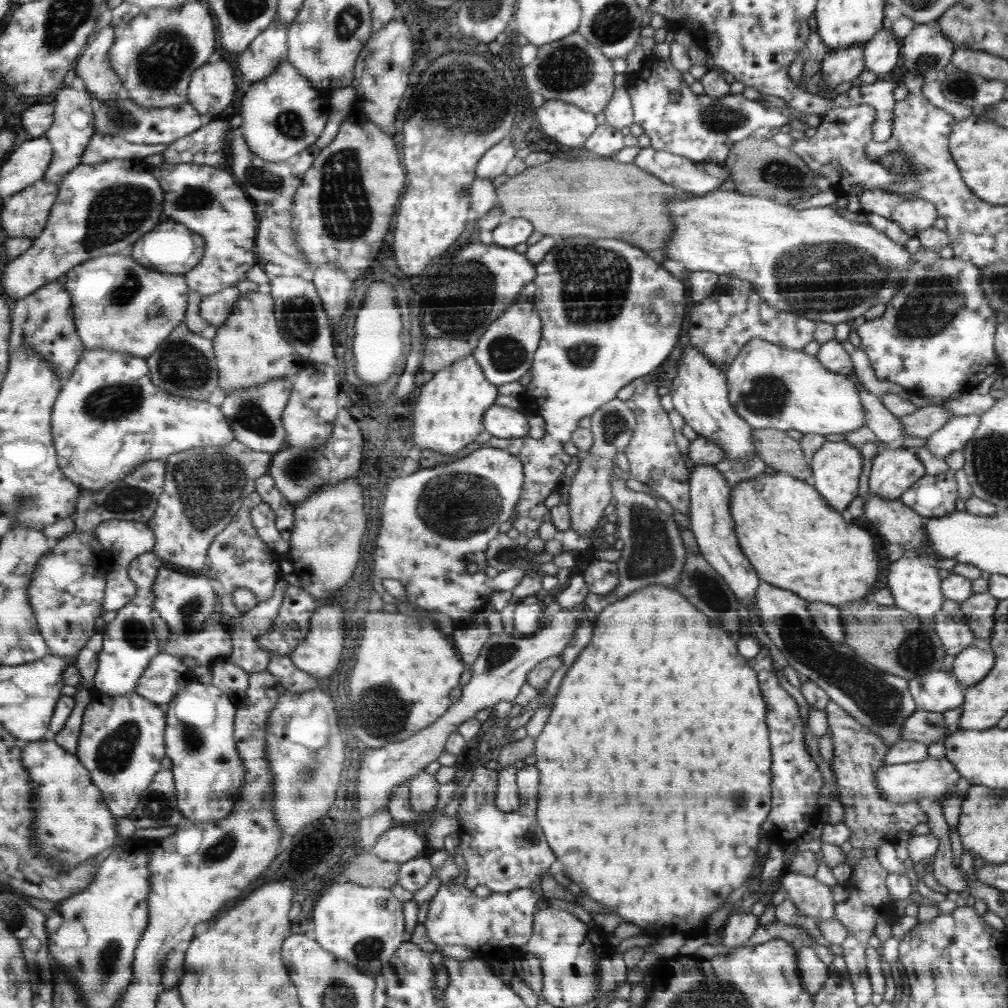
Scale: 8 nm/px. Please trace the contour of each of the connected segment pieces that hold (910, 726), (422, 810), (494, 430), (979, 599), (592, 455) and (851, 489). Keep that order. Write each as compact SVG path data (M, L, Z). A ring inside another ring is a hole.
M916 710L912 713L902 727L902 741L921 742L929 747L935 741L944 741L949 737L948 723L945 716L939 712L926 712Z
M426 772L416 775L408 782L410 790L410 810L414 814L424 815L431 813L438 800L439 784L434 780L434 775Z
M496 403L485 413L485 430L501 439L522 438L528 435L528 420L512 408L502 408Z
M988 591L973 593L970 598L960 602L963 619L977 638L990 640L998 603L998 599Z
M616 397L613 401L607 402L601 406L597 413L591 416L590 430L593 436L593 445L583 455L578 456L580 469L578 473L571 479L571 486L568 488L569 506L571 509L572 525L570 529L588 536L598 526L600 518L604 516L606 506L612 500L612 466L618 450L626 449L634 430L637 428L637 414L630 406L621 399Z
M827 440L811 457L811 467L813 473L811 481L822 496L827 499L830 506L835 506L838 510L844 510L852 504L852 500L858 495L858 478L862 472L862 457L859 448L854 448L852 444L844 440Z

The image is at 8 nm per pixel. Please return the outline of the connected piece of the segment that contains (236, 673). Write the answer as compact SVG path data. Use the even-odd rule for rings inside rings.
M225 659L215 662L211 670L211 682L214 686L221 688L227 695L230 695L230 698L235 698L240 702L245 698L249 685L249 673L242 670L242 667Z

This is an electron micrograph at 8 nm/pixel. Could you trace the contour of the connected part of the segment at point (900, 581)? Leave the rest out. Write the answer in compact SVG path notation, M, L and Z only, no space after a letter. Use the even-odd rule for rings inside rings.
M906 555L890 565L886 587L892 593L895 605L899 609L914 613L916 617L922 618L926 626L930 626L935 624L936 612L944 602L944 596L940 592L940 582L942 580L931 563L920 557Z

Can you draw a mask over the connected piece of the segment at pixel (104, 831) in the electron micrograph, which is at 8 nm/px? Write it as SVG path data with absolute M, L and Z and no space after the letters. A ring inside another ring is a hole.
M54 738L28 743L19 753L26 769L30 772L30 780L35 791L34 812L36 812L35 839L39 846L39 854L46 855L51 863L60 865L63 869L73 869L84 864L90 856L100 854L116 842L116 820L110 814L109 806L105 803L104 795L98 790L93 780L90 780L88 768L78 762L78 758L65 747L60 746Z

